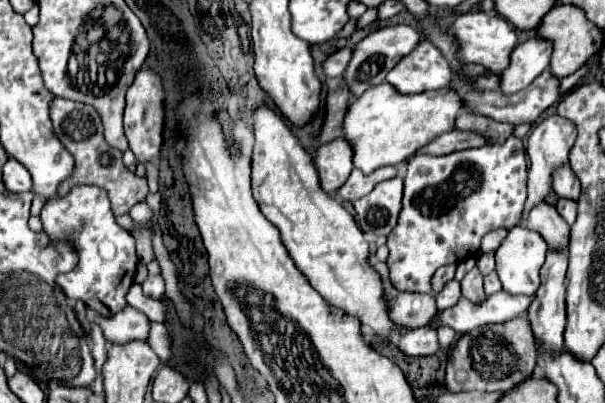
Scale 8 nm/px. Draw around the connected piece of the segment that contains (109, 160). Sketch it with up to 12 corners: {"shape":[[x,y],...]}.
{"shape":[[55,97],[49,115],[75,159],[75,185],[107,191],[115,215],[145,201],[147,181],[105,143],[91,105]]}

